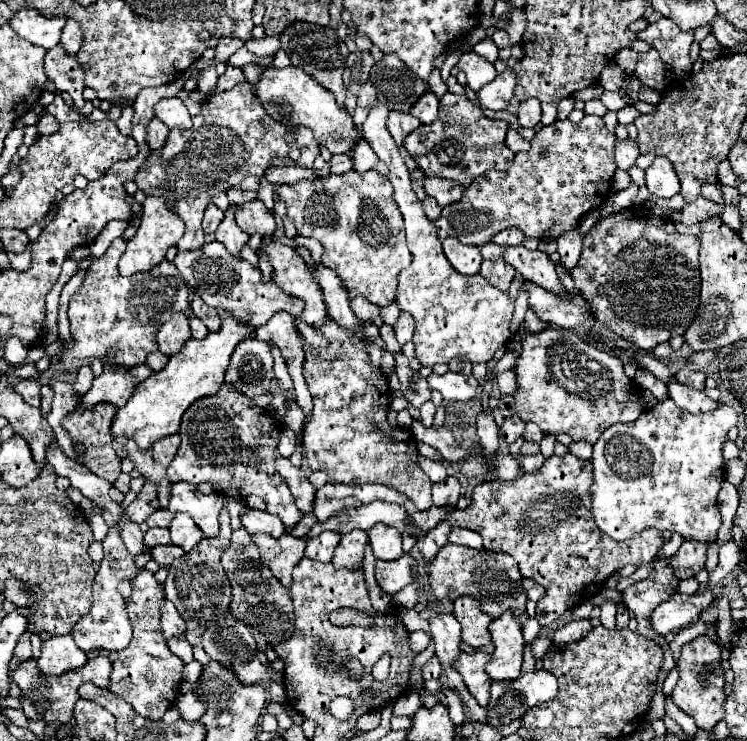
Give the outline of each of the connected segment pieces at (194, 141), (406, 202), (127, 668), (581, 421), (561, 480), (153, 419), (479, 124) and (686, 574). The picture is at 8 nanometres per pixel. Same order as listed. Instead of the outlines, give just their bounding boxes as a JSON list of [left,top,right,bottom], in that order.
[[135,81,319,251],[361,101,513,367],[109,569,183,721],[513,327,643,445],[447,453,665,625],[111,317,253,449],[405,93,515,187],[669,539,709,579]]

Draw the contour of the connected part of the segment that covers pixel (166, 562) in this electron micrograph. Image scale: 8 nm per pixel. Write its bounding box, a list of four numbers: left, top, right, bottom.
[151,545,183,569]

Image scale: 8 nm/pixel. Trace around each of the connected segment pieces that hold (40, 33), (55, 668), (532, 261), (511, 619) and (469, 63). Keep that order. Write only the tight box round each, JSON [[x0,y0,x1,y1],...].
[[9,9,65,49],[37,635,89,675],[503,245,567,295],[485,611,523,681],[457,51,497,91]]

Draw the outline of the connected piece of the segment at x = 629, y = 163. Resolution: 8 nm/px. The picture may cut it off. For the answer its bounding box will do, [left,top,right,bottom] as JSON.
[615,139,639,169]

